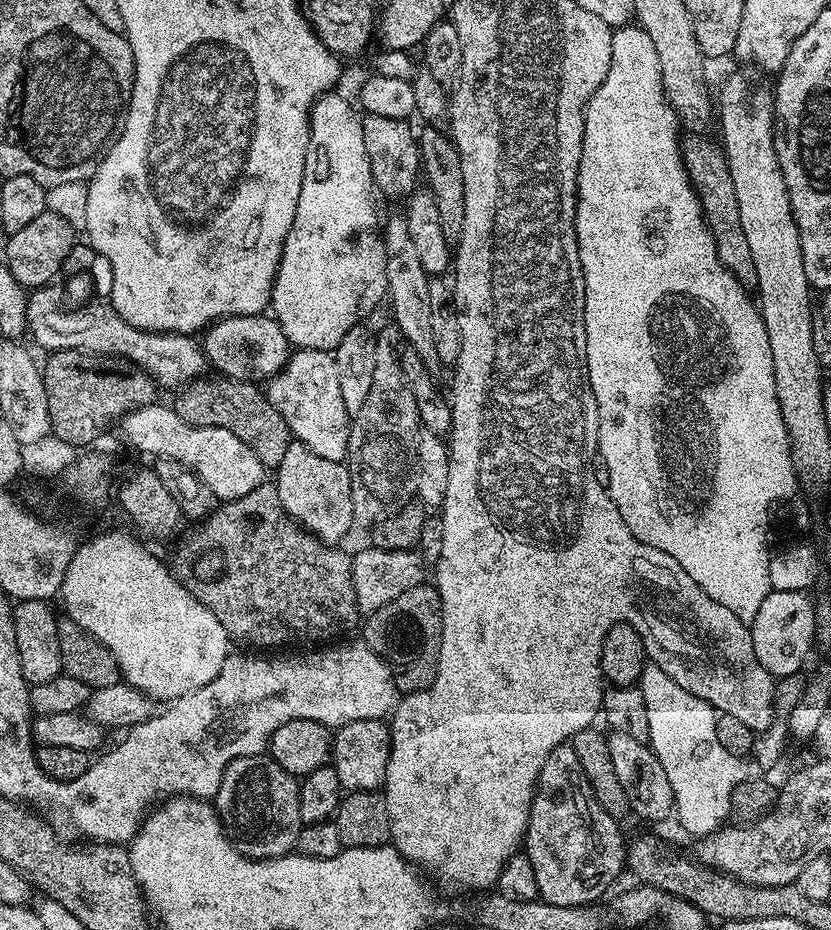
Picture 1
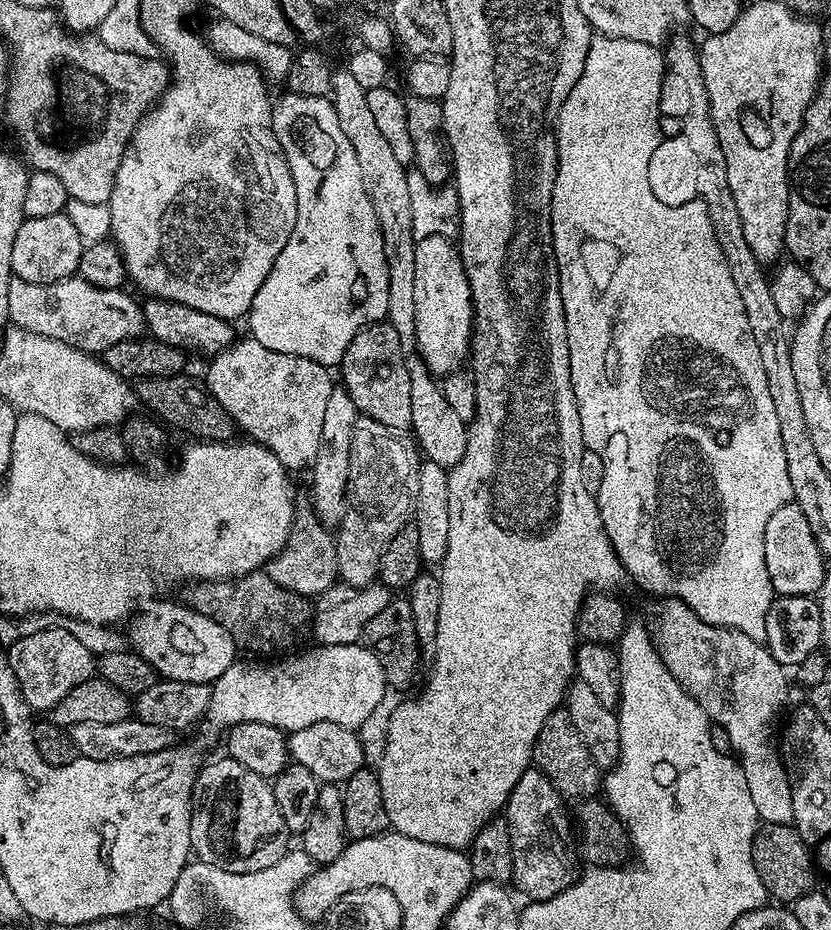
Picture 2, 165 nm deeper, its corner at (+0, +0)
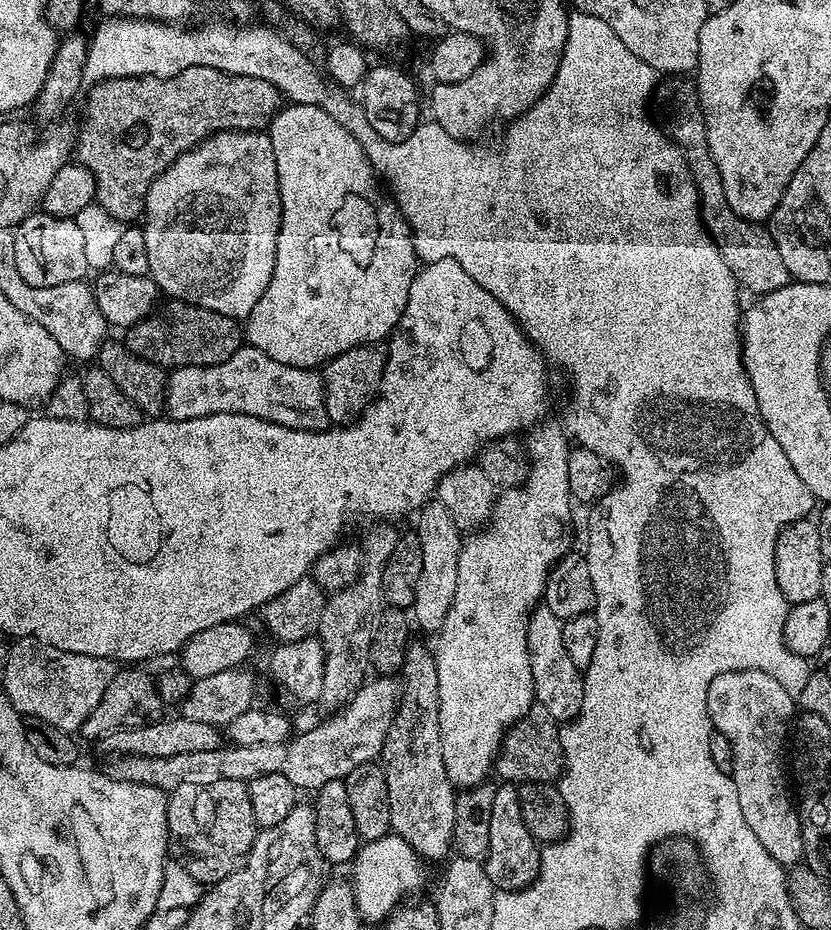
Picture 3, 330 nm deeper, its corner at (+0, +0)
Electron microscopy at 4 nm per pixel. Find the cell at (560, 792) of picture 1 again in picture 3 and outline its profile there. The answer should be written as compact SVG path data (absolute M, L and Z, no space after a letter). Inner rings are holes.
M512 782L501 783L491 806L488 855L482 860L492 887L502 892L519 892L527 888L536 878L540 849L541 845L526 828L526 822L522 822L519 787Z

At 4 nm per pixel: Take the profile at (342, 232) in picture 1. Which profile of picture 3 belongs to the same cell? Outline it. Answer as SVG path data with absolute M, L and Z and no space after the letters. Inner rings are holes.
M289 103L281 108L266 131L274 146L274 162L278 170L282 218L280 219L278 254L274 262L274 274L270 278L270 286L266 286L266 294L262 294L262 298L258 298L258 306L254 306L254 310L246 317L246 340L251 347L262 350L262 354L266 354L274 362L282 362L286 366L294 366L295 368L316 370L327 365L329 360L340 356L346 350L376 346L387 341L392 331L396 329L406 310L408 286L414 282L418 271L412 231L409 230L407 222L404 221L404 216L395 199L383 187L381 187L382 189L376 188L377 173L366 158L362 146L354 138L354 134L350 134L350 130L346 130L346 126L334 122L334 118L330 118L330 114L326 114L326 110L309 104Z

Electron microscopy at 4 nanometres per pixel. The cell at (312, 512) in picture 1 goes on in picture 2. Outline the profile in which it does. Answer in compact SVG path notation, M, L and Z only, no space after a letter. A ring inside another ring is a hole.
M315 515L303 516L293 523L288 545L267 565L266 571L270 579L283 588L297 592L300 596L318 598L327 588L337 583L340 574L336 537Z

